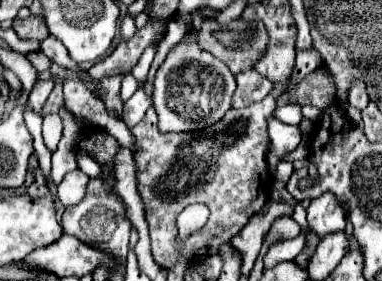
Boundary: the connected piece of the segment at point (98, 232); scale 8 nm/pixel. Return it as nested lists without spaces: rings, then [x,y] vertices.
[[[102,166],[104,170],[104,178],[90,178],[88,188],[86,188],[86,196],[74,204],[68,206],[62,214],[62,228],[66,234],[76,236],[78,240],[86,242],[88,246],[106,250],[110,254],[114,254],[122,264],[126,262],[126,254],[128,254],[128,238],[130,238],[130,220],[124,216],[124,202],[122,198],[114,192],[114,168],[110,166]]]

